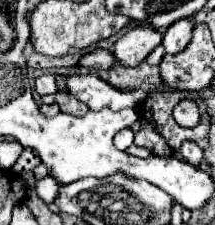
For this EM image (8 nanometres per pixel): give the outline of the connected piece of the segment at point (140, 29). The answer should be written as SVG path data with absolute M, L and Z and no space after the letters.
M139 24L125 32L113 46L115 58L125 66L139 66L163 40L163 32L149 24Z

